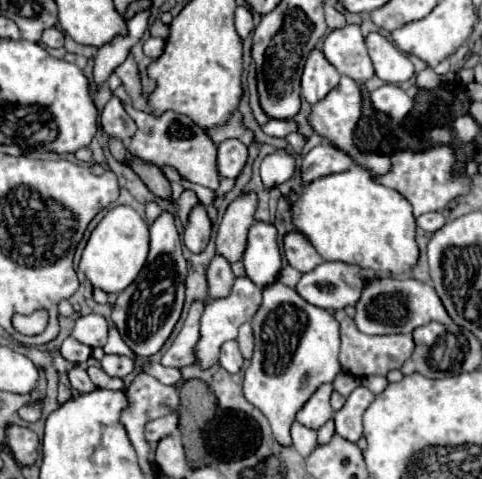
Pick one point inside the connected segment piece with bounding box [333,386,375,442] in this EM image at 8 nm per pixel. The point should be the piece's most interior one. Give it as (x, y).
(348, 424)

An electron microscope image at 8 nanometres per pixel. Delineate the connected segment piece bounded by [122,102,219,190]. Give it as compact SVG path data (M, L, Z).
M122 102L127 114L135 120L137 132L127 142L127 150L131 156L155 164L159 168L171 166L175 168L185 180L193 184L201 184L205 188L217 190L219 186L219 174L217 174L217 146L209 138L207 132L203 132L191 118L175 112L165 112L161 118L155 118L153 114L139 112L133 106Z

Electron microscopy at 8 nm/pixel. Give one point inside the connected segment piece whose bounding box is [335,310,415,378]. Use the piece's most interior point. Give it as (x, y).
(361, 355)

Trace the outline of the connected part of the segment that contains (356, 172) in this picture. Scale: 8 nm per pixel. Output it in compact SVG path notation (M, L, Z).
M353 164L347 172L323 176L319 180L305 184L301 192L291 190L289 194L291 216L295 232L301 232L325 262L357 264L361 268L369 268L381 274L399 276L409 272L419 260L419 248L415 242L415 218L411 204L399 192L375 182L375 176L377 174L373 170L361 164Z

